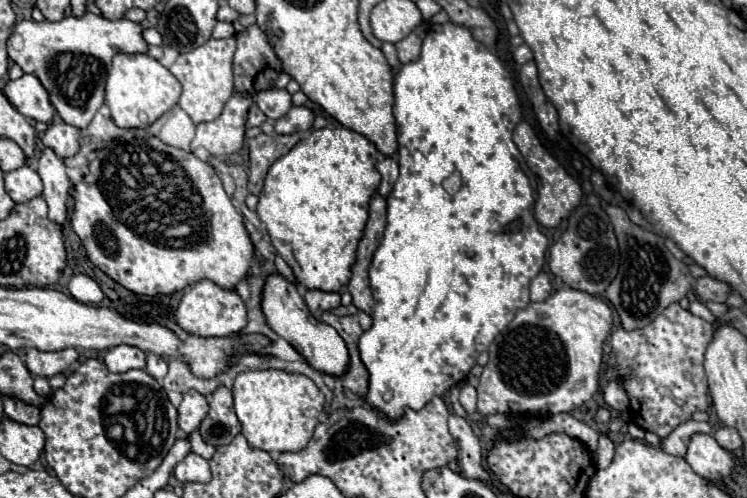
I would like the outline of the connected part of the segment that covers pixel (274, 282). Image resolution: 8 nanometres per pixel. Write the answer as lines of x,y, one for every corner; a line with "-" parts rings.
279,274
269,276
267,282
265,282
265,288
263,288
263,312
265,312
265,316
267,316
267,324
269,324
281,338
285,338
299,354
303,354
303,358
305,358
317,372
321,372
321,374
331,374
331,376
337,378
337,376
343,376
343,374
349,370
349,352
347,352
347,346
345,346
343,338
337,334
337,330
335,330
333,326
329,326
329,324
317,320
317,318
309,312
309,308
307,308
303,296
301,296
301,292
299,292
299,288
297,288
295,284
291,284
291,282
287,282
287,280
285,280
283,276
279,276

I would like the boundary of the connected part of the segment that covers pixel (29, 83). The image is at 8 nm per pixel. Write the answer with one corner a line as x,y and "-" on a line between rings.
23,74
17,80
9,80
3,92
11,100
11,104
27,118
33,118
37,122
53,122
53,118
57,116
49,100
49,92
33,74

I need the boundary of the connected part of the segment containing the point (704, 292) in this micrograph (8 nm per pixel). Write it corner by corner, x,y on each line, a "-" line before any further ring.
703,276
703,278
695,280
695,292
697,292
701,302
707,302
707,300
725,302
731,288
725,282
719,282
719,280
711,278
711,276

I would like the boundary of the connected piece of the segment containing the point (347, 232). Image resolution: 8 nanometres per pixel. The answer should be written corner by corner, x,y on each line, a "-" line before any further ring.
343,126
333,130
325,127
323,130
311,130
307,138
301,138
269,168
265,188
259,194
257,216
265,224
271,236
271,244
293,268
299,284
303,284
305,288
339,292
349,282
357,244
363,238
363,230
369,218
369,202
381,182
381,174
375,168
377,156
377,148
365,136

